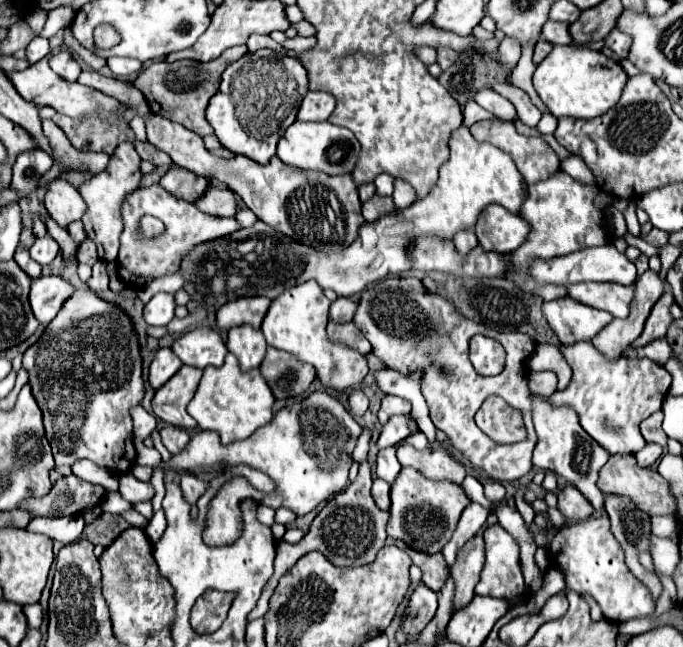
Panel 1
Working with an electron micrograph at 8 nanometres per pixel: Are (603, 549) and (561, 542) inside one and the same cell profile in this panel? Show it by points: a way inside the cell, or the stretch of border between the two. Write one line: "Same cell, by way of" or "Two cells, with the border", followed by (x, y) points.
Same cell, by way of (582, 554)

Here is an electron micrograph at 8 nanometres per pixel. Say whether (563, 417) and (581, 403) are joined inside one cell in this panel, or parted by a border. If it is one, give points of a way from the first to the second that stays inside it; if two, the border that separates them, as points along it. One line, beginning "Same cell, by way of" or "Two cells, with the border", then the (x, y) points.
Two cells, with the border (542, 396), (543, 400), (550, 405), (568, 406), (574, 409), (579, 415), (580, 425), (586, 430), (586, 433), (606, 449), (611, 456)

